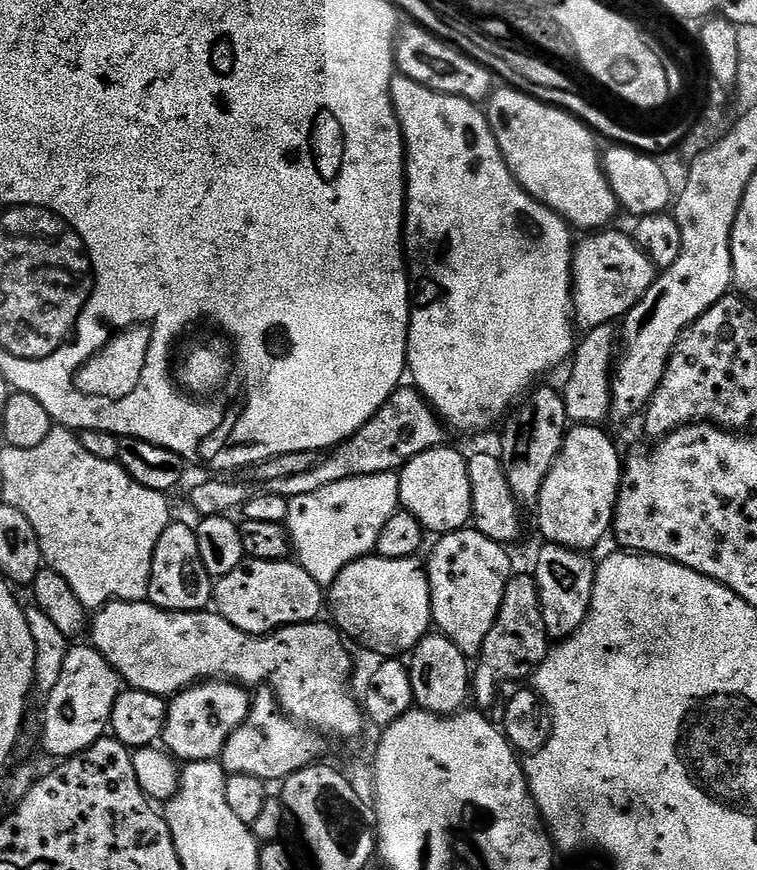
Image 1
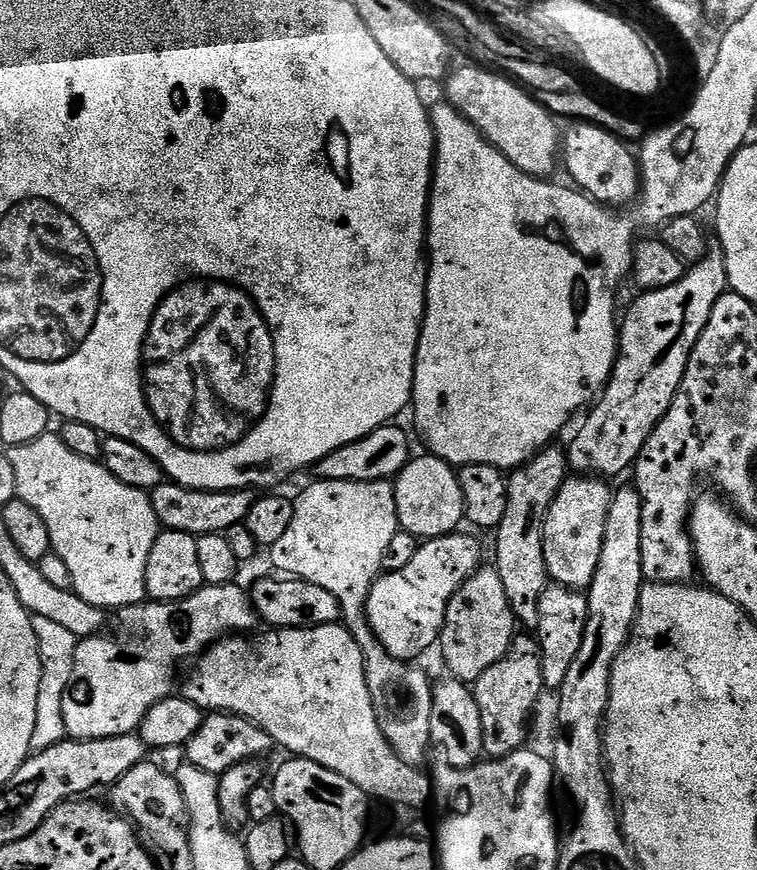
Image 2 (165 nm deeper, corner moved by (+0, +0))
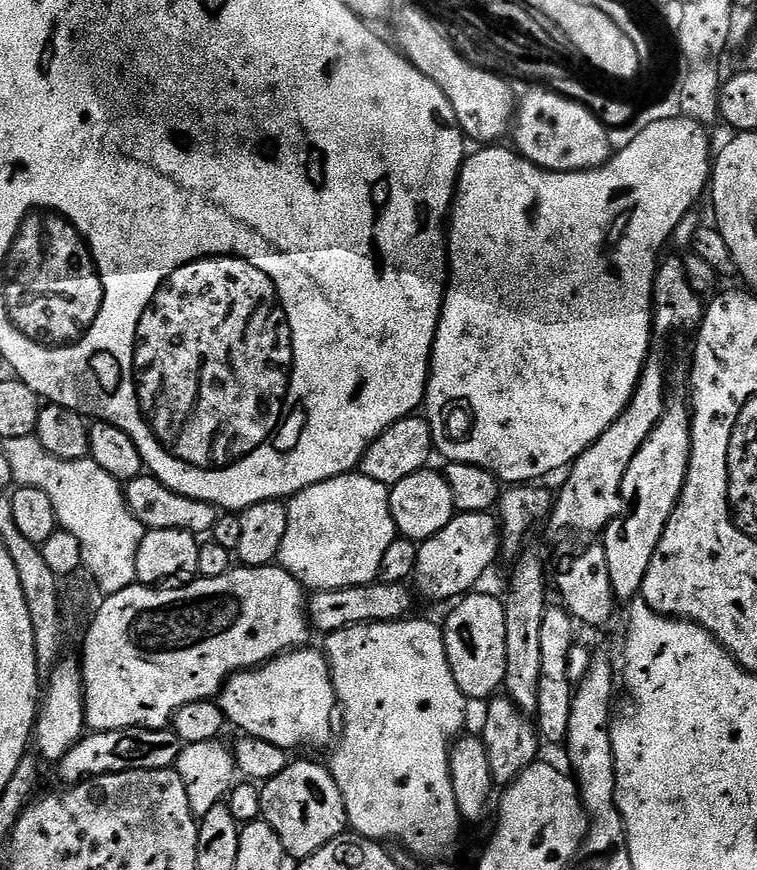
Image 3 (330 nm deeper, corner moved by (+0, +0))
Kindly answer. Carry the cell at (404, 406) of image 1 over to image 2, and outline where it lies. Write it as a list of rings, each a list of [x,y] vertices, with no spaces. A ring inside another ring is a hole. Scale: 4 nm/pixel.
[[[165,482],[151,489],[154,514],[158,514],[161,525],[169,532],[185,532],[191,536],[205,536],[215,532],[227,534],[230,526],[238,526],[247,521],[250,506],[258,499],[252,490],[238,492],[207,492],[184,488],[180,484]]]

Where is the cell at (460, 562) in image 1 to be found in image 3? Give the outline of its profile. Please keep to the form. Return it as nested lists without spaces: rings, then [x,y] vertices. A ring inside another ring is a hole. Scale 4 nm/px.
[[[478,591],[465,595],[442,627],[446,658],[458,690],[462,690],[469,701],[487,702],[503,689],[506,678],[506,610],[499,595],[487,596]]]

